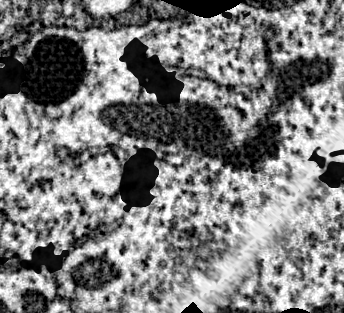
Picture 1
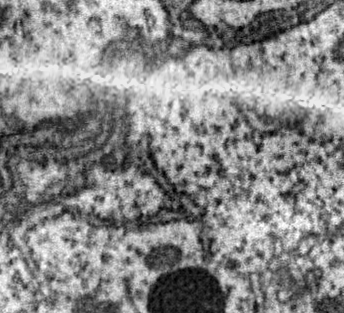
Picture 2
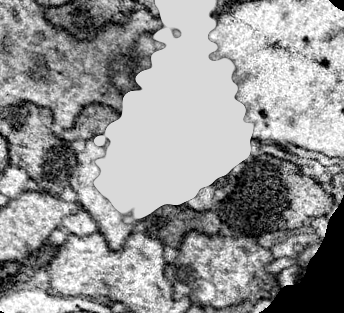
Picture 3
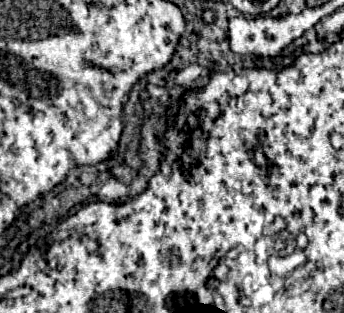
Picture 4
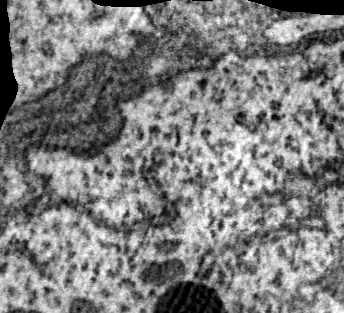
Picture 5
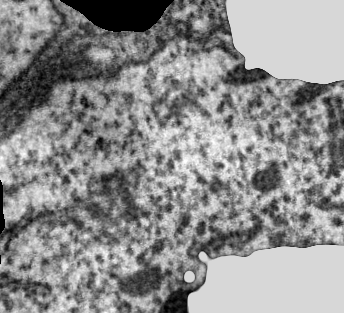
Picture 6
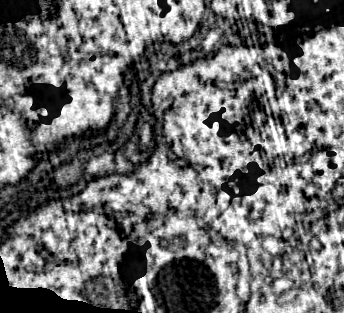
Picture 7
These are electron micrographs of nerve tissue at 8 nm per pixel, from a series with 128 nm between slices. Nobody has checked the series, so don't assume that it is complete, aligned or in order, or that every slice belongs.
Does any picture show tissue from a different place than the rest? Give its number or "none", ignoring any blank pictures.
3

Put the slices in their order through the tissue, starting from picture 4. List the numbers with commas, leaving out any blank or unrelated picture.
4, 7, 2, 5, 6, 1

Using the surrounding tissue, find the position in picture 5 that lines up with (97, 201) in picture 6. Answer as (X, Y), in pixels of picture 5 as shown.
(118, 187)

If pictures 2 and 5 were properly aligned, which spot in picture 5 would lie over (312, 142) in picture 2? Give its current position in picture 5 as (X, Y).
(329, 170)

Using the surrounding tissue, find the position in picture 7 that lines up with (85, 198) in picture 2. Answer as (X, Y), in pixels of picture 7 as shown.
(87, 178)

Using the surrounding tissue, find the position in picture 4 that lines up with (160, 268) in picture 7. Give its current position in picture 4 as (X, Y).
(151, 284)

